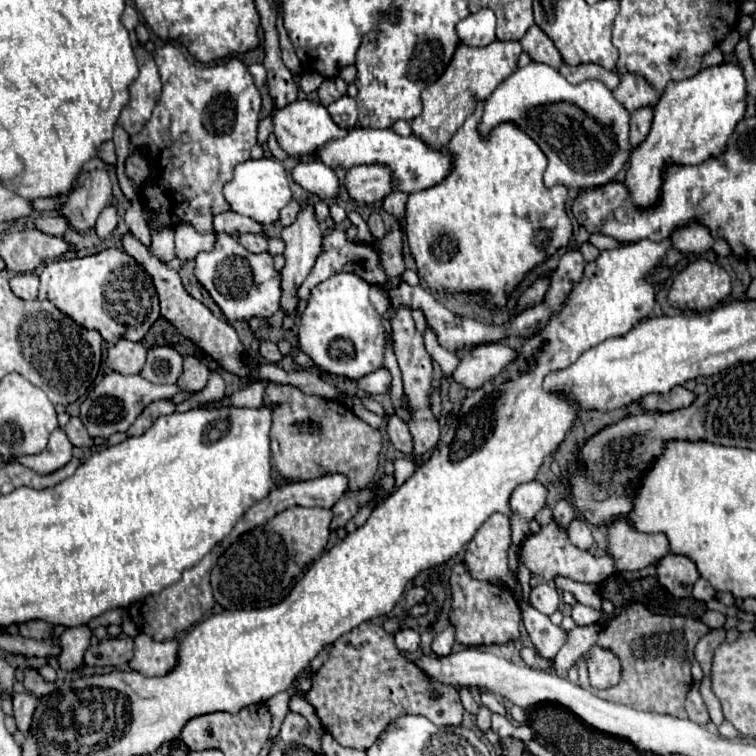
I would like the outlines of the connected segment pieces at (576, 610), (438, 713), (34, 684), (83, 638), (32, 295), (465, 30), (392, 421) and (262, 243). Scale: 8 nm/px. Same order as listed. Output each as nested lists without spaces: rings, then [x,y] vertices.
[[[575,604],[573,606],[573,620],[577,626],[589,626],[589,624],[595,624],[599,618],[601,618],[601,610],[599,608],[591,608],[591,606],[585,606],[585,604]]]
[[[365,622],[333,644],[327,662],[313,676],[311,688],[303,694],[303,698],[315,708],[315,714],[319,716],[321,726],[327,734],[331,734],[341,746],[357,750],[367,750],[377,740],[385,724],[389,724],[397,716],[419,714],[429,718],[437,726],[457,726],[461,724],[465,712],[457,688],[429,678],[417,664],[413,664],[413,660],[407,660],[397,650],[393,636],[387,634],[377,622]]]
[[[27,670],[23,684],[35,696],[45,696],[45,694],[49,694],[53,690],[53,684],[45,684],[43,678],[39,678],[39,672],[37,670]]]
[[[86,625],[67,627],[61,634],[59,662],[63,670],[73,670],[83,663],[84,653],[90,645],[92,630]]]
[[[25,272],[25,274],[13,274],[11,280],[11,290],[23,298],[23,300],[35,300],[37,298],[37,288],[39,288],[39,276],[33,272]]]
[[[489,8],[479,10],[477,14],[469,14],[465,20],[457,24],[459,42],[471,48],[489,46],[495,40],[495,14]]]
[[[391,414],[387,418],[387,434],[399,452],[403,452],[403,454],[413,452],[413,442],[411,442],[411,434],[407,430],[407,424],[397,414]]]
[[[245,234],[245,236],[239,236],[239,242],[253,254],[261,254],[261,252],[267,252],[267,240],[263,236],[257,236],[257,234]]]

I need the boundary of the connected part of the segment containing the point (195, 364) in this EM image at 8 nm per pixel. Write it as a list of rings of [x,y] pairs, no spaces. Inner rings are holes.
[[[187,356],[185,364],[183,364],[183,374],[177,380],[177,386],[183,392],[195,394],[195,392],[199,392],[199,390],[205,388],[205,378],[207,376],[209,376],[207,366],[203,366],[195,356]]]

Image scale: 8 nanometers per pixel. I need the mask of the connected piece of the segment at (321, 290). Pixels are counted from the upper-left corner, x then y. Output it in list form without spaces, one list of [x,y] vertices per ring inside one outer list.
[[[339,272],[311,290],[299,322],[299,348],[321,370],[359,380],[383,366],[385,330],[369,300],[369,284],[353,272]]]

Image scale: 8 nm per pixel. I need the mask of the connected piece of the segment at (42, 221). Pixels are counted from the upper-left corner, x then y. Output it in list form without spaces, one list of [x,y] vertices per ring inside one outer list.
[[[39,216],[35,218],[35,228],[51,236],[63,236],[63,232],[67,230],[67,222],[61,216]]]

